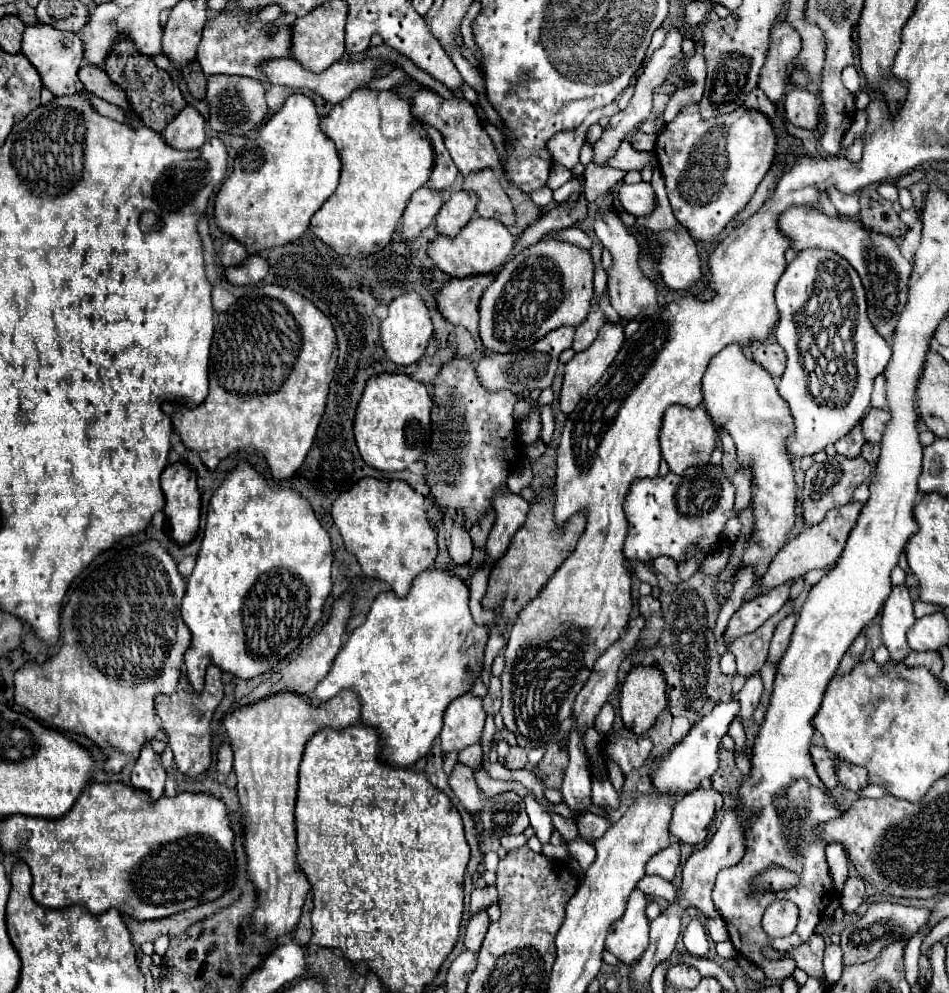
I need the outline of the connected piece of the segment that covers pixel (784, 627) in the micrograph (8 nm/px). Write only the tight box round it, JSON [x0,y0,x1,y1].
[769,615,795,661]

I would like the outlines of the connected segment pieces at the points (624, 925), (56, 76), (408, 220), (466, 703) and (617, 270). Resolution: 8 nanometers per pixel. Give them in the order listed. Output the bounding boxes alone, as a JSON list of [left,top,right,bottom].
[[605,889,649,965],[23,23,85,95],[401,187,443,241],[441,691,485,753],[595,209,659,323]]

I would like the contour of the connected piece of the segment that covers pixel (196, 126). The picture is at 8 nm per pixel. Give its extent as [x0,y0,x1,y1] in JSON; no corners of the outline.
[163,107,207,151]

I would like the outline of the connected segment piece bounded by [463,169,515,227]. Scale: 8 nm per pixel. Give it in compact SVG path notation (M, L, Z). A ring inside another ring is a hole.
M481 169L463 179L463 191L473 191L479 197L479 217L491 217L501 221L505 227L515 225L515 211L509 197L505 195L497 175L491 169Z

